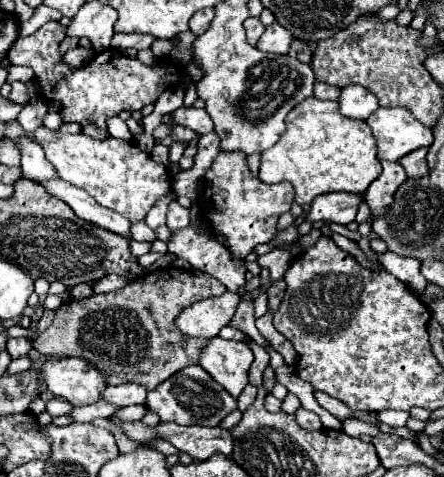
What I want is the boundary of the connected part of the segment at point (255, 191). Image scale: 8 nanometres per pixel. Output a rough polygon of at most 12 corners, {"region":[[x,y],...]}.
{"region":[[242,153],[206,169],[202,217],[232,259],[280,231],[290,183],[262,183]]}

